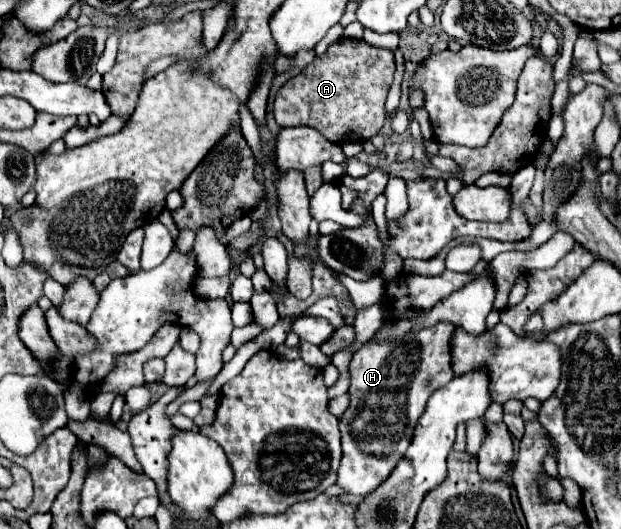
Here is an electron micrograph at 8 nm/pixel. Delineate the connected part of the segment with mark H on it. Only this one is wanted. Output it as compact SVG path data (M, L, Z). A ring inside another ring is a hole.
M438 322L428 328L414 328L406 332L402 338L394 342L370 340L364 344L348 366L350 370L350 404L346 412L340 416L340 436L342 436L342 462L338 470L338 484L346 488L354 496L366 496L374 492L388 476L390 470L398 464L398 458L406 454L410 446L410 438L414 436L414 426L422 412L426 410L426 402L440 386L454 378L452 362L450 362L450 334L454 332L454 324Z

